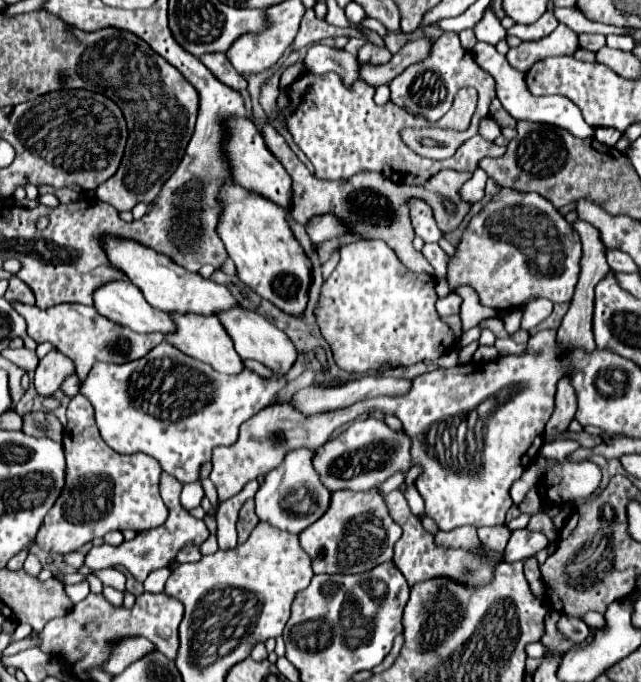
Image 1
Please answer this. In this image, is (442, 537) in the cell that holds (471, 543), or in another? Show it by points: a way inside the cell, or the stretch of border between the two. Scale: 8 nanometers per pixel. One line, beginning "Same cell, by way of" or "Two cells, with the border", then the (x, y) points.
Same cell, by way of (456, 542)

